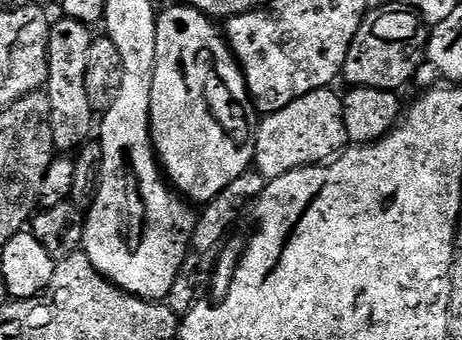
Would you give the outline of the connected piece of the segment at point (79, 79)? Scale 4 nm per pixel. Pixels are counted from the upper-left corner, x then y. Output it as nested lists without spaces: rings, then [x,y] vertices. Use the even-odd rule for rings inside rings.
[[[67,16],[55,19],[49,32],[49,74],[47,76],[46,93],[52,102],[53,144],[60,154],[70,154],[89,141],[96,114],[88,100],[87,70],[88,55],[94,34],[89,25],[80,23]]]

